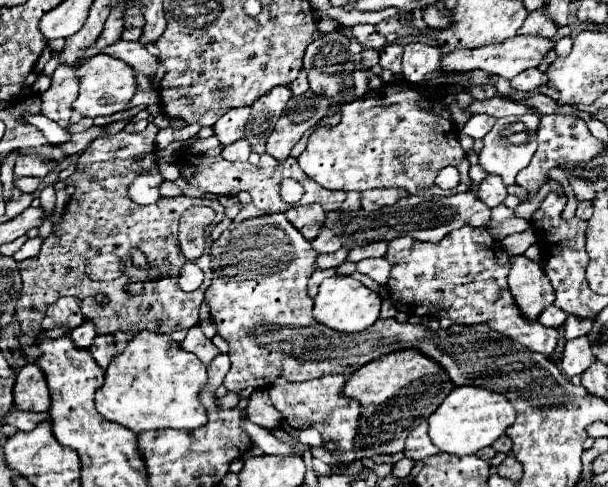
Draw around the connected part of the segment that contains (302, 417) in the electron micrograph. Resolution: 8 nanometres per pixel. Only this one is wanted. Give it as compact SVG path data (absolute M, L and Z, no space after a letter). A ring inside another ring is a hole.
M331 374L331 376L321 376L317 380L311 380L311 382L289 382L287 378L277 378L277 382L273 382L273 386L267 390L273 406L283 414L283 418L293 428L319 430L325 448L329 452L335 452L339 466L341 463L338 454L354 452L357 418L361 414L359 402L353 402L353 398L345 398L345 394L341 394L343 388L345 388L345 376Z

